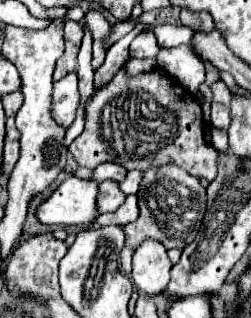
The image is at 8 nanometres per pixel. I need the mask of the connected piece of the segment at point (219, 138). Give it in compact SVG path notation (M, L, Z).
M212 129L212 145L214 145L218 151L226 151L226 149L228 149L226 131L222 131L222 129Z

